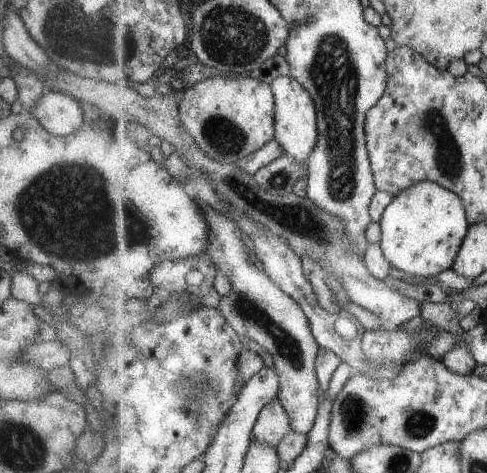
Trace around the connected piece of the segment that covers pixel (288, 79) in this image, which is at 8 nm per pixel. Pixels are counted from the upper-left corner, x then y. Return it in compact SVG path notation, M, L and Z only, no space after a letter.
M289 75L278 76L272 86L275 98L276 109L274 119L276 122L276 138L285 149L285 155L291 155L304 164L307 168L309 157L319 138L319 127L317 118L316 102L312 94L296 78Z

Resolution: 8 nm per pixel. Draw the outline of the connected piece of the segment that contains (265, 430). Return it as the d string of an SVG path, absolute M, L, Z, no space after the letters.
M277 398L264 406L259 413L253 436L262 443L276 448L279 441L291 431L290 418Z

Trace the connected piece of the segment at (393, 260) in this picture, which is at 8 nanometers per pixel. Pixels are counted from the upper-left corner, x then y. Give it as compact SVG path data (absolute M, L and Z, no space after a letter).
M433 181L418 182L395 197L379 224L379 243L393 268L413 277L425 278L436 277L443 270L453 269L471 226L461 197Z

